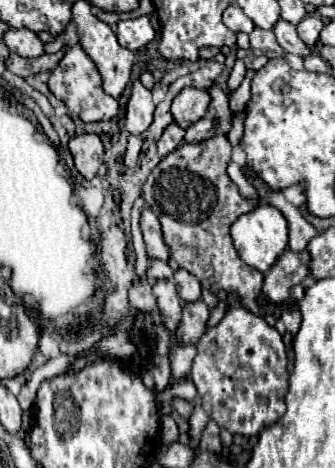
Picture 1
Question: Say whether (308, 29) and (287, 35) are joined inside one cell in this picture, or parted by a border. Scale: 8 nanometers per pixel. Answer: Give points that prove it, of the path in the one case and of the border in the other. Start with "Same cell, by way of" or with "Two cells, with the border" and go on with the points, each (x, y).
Two cells, with the border (296, 25), (299, 38), (301, 38), (301, 40), (305, 42), (305, 44), (310, 48), (310, 50)

